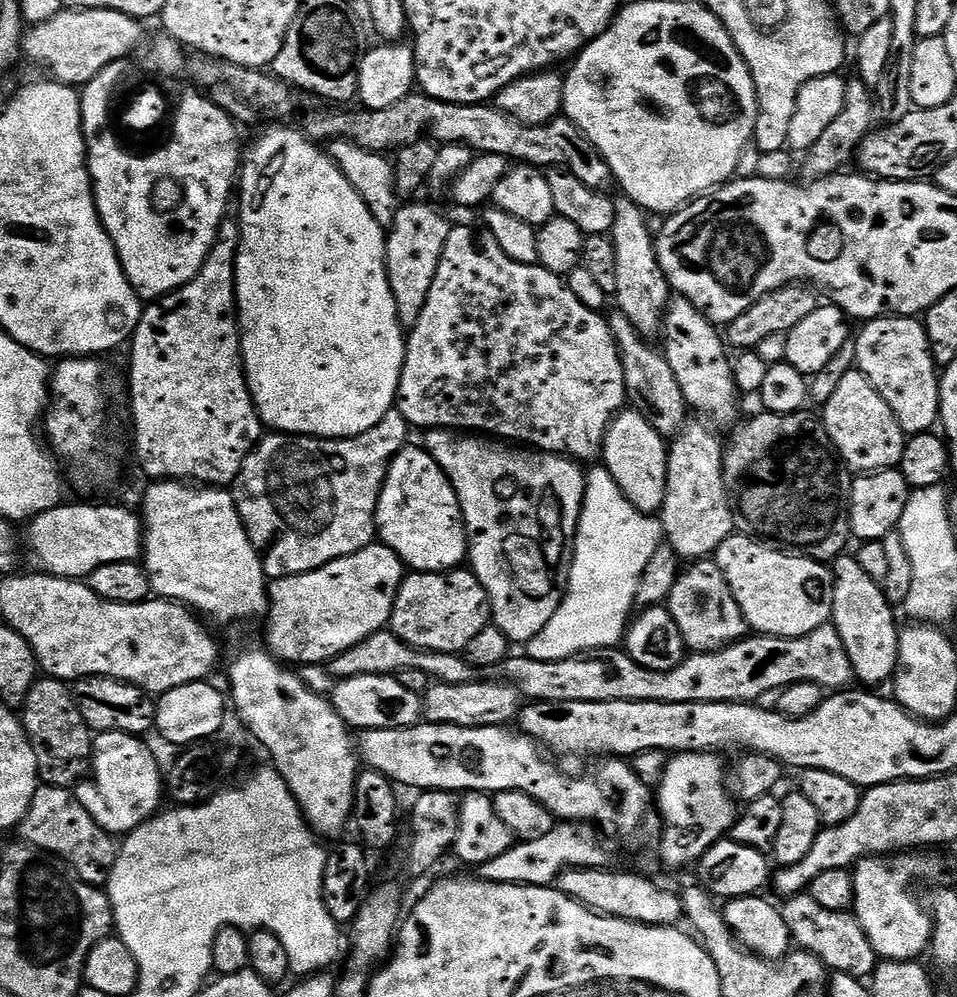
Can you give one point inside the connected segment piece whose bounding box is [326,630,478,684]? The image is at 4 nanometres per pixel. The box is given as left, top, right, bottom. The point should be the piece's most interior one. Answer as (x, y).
(383, 654)

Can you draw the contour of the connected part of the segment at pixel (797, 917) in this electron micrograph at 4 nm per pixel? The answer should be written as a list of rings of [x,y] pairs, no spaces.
[[[811,894],[789,896],[783,903],[784,921],[797,949],[817,956],[825,968],[842,976],[868,978],[875,972],[878,963],[876,951],[870,946],[870,938],[866,938],[866,930],[862,930],[851,911],[826,910],[826,906],[814,902]]]

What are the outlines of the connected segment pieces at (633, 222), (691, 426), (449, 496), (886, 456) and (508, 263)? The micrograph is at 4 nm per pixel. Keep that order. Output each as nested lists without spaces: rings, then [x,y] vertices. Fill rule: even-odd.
[[[627,198],[616,200],[614,226],[610,233],[618,265],[618,286],[614,293],[614,304],[616,300],[615,307],[622,314],[626,314],[626,318],[630,318],[638,334],[646,338],[656,338],[661,335],[664,327],[664,313],[668,311],[674,293],[658,262],[654,228],[652,232],[647,219],[649,220],[649,217],[644,209],[639,208],[633,200]]]
[[[689,423],[679,436],[671,441],[668,449],[668,469],[666,470],[666,494],[658,519],[664,526],[664,540],[680,555],[681,561],[695,562],[715,557],[718,546],[734,534],[736,523],[732,517],[732,507],[728,501],[728,491],[724,485],[725,445],[711,432],[707,423]]]
[[[405,446],[392,459],[384,479],[384,489],[380,491],[376,507],[376,527],[379,539],[411,571],[414,572],[450,572],[461,567],[468,560],[468,531],[464,529],[464,515],[458,502],[458,494],[440,469],[436,459],[423,447]]]
[[[853,370],[842,378],[834,398],[823,405],[822,423],[832,439],[837,453],[853,473],[867,474],[883,472],[886,468],[896,468],[902,458],[902,450],[906,443],[906,434],[898,426],[890,406],[874,390],[874,386],[859,370]]]
[[[457,223],[446,238],[446,246],[438,262],[438,274],[434,274],[434,286],[430,286],[426,306],[422,306],[422,314],[418,322],[406,336],[404,365],[400,375],[400,385],[396,391],[395,407],[408,419],[413,429],[467,430],[472,434],[487,434],[504,442],[515,442],[533,450],[563,454],[577,462],[592,460],[595,456],[597,459],[601,455],[612,419],[625,411],[628,400],[620,351],[607,319],[601,313],[582,306],[582,302],[574,298],[574,290],[568,288],[565,277],[556,276],[550,270],[541,268],[539,263],[514,262],[514,258],[510,258],[506,250],[498,246],[494,234],[477,228],[467,228],[466,225]]]

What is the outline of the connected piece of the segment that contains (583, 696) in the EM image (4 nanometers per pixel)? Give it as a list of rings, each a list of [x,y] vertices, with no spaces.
[[[823,624],[818,630],[814,630],[805,636],[798,638],[786,638],[784,636],[765,636],[763,634],[752,634],[747,638],[740,640],[736,644],[730,644],[726,648],[720,648],[716,652],[697,652],[689,655],[678,666],[674,666],[674,670],[666,670],[659,672],[658,670],[650,670],[644,668],[638,662],[634,662],[634,658],[630,658],[627,651],[621,650],[619,647],[614,648],[596,648],[592,652],[580,652],[577,656],[571,656],[565,660],[555,660],[554,662],[542,662],[541,660],[532,660],[527,654],[509,655],[507,660],[503,660],[498,669],[498,676],[501,681],[513,684],[520,691],[521,697],[527,698],[532,702],[666,702],[673,704],[674,702],[722,702],[723,704],[750,704],[760,702],[767,692],[771,694],[779,693],[790,684],[801,684],[802,682],[810,682],[818,685],[819,688],[825,690],[844,690],[849,687],[848,683],[853,683],[852,663],[846,654],[846,646],[842,642],[842,638],[838,634],[838,630],[833,624]]]

